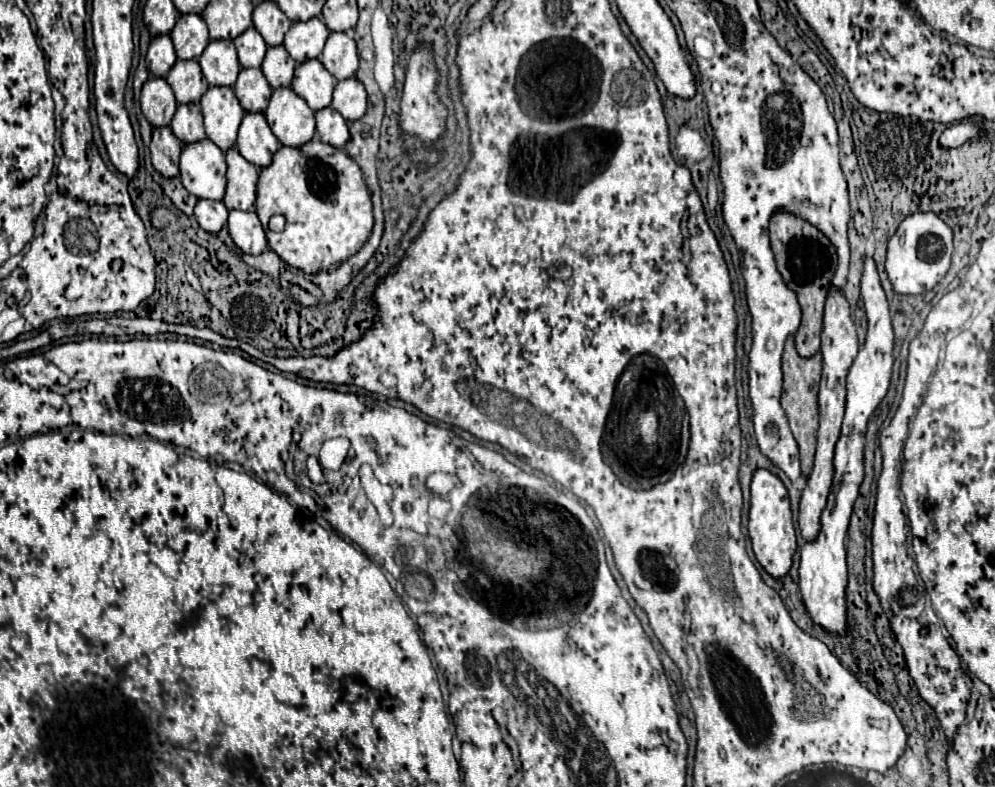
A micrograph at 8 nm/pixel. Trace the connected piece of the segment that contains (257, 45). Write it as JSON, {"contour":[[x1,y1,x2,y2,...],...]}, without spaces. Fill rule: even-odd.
{"contour":[[247,28,241,36,237,36,235,48,237,48,239,62,243,68,259,68,265,58,267,44,255,28]]}

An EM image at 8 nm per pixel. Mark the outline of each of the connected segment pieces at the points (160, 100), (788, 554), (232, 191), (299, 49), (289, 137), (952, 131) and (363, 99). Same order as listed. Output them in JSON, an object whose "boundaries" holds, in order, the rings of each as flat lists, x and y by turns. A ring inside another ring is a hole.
{"boundaries":[[[165,78,147,80,141,90,141,112,147,116,151,126,167,126,175,114,177,100]],[[755,470,753,482,751,482,751,512,749,512,749,536,753,544,753,552,759,560,759,564,773,576,783,578,791,568,791,558,795,554,797,542,795,542,795,528,791,518,791,506,789,506,789,494,785,484,771,474,769,470]],[[229,148,225,152,227,160,227,192,225,192,225,206,237,210,249,210,255,204,255,188,259,170,257,166,249,164,237,148]],[[313,18,307,22,291,24,289,32,285,34,283,46,289,50,293,60,303,62,307,58,317,58,323,50,323,44,329,36,329,28,321,18]],[[289,86,273,90,265,116,283,146,299,148,315,136,315,112]],[[959,122,959,124,953,124,949,128,943,130,941,138,939,138,939,144,943,148,957,148,961,144,965,144,967,140,971,138,977,138,979,136,979,126,977,124,971,124,971,122]],[[357,78,339,80,333,92,331,108,343,114,345,120,357,120,367,110,367,92,365,86]]]}

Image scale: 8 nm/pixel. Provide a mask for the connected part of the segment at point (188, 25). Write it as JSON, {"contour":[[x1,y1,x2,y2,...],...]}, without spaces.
{"contour":[[199,14,179,16,173,32,171,32,177,58,191,60,199,58,205,46,209,44,209,30,205,28,205,20]]}

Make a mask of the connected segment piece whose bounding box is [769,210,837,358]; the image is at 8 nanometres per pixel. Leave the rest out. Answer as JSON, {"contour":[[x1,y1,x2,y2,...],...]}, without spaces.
{"contour":[[777,210,769,220,769,234,771,234,771,248,775,252,777,268,787,282,791,290,797,292,803,320,795,334,795,346,797,352,805,358,819,352,821,342,821,328,823,328,823,306,827,298,827,290,831,286,835,268,837,268,837,252,835,246,829,242,829,238,817,230,807,220,801,220,799,216,793,216,789,212]]}

